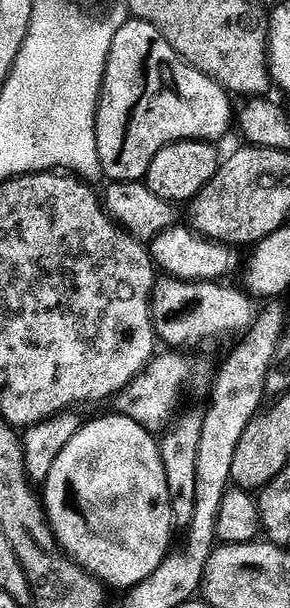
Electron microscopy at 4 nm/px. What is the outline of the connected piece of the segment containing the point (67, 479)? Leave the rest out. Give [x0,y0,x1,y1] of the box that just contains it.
[44,412,175,588]

